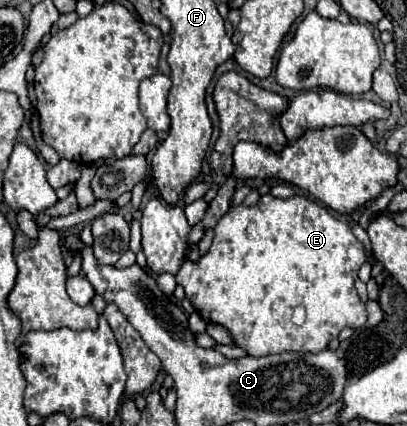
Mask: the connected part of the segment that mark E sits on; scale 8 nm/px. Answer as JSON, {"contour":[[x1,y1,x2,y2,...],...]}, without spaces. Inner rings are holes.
{"contour":[[265,194,259,198,259,202,255,206,233,206,221,220,219,224,215,226,215,238,213,238,213,244,211,244,211,250,201,256,201,260,197,264,193,264,191,260,185,260,181,270,177,272,177,284,181,284,185,288,185,294,187,298,193,302,193,306,197,308,197,312,203,316,203,320,207,322,215,322,215,324,221,324,229,330,229,334,233,336,235,344,241,346,243,350,247,350,249,356,267,356,267,354,281,354,281,352,321,352,327,348,327,344,337,338,337,334,349,326,349,328,361,328,365,322,367,322,367,314,365,314,365,304,359,300,357,296,357,290,353,286,355,278,357,278,357,272,361,268,361,264,367,260,367,254,365,254,365,248,363,244,353,236,351,228,337,220,335,216,331,216,325,208,321,208,319,204,315,204,315,200,311,198,305,198,305,196,293,196,293,198,287,198,287,200,281,200,281,198,273,198,271,194],[303,304,307,316,305,316,305,322,301,326,297,326,293,322,293,310,295,306]]}

